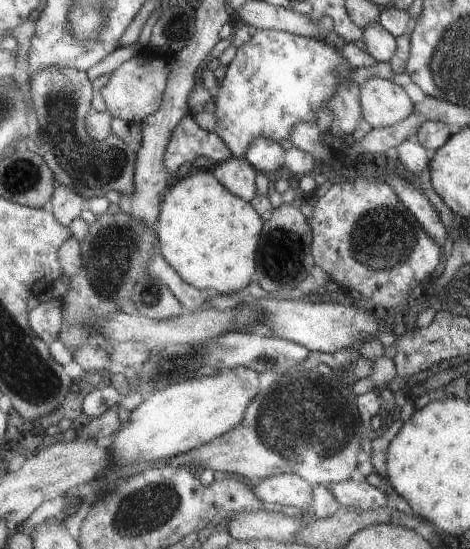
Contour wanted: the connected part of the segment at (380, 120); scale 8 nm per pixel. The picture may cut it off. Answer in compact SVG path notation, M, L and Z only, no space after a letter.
M368 78L360 88L362 118L374 129L390 127L407 118L414 109L407 93L392 80Z

